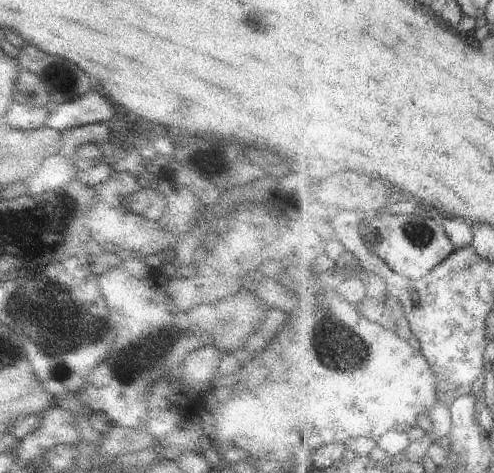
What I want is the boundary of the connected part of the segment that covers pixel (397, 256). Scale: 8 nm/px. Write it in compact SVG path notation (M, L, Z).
M379 212L363 222L362 232L367 247L386 261L395 273L415 280L425 277L457 250L455 243L445 231L443 218L437 213L390 214Z

